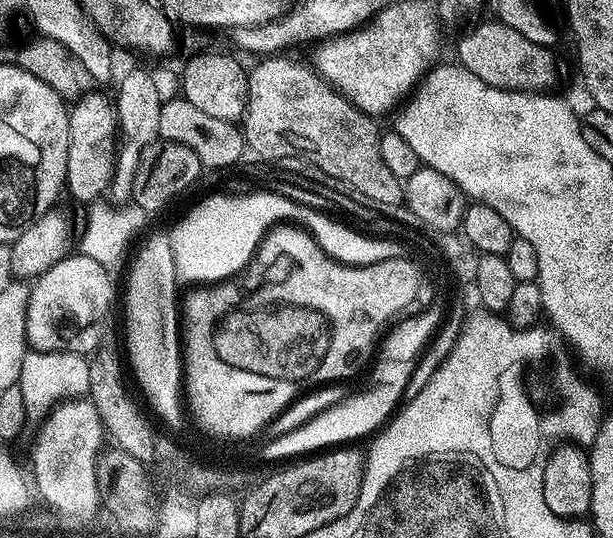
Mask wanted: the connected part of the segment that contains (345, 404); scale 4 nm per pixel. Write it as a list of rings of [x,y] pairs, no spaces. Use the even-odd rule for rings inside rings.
[[[366,388],[361,393],[352,397],[344,398],[338,403],[337,408],[329,410],[320,416],[312,417],[296,429],[282,436],[273,437],[262,450],[262,456],[266,460],[290,460],[308,456],[329,448],[348,444],[350,440],[356,440],[364,436],[373,435],[381,429],[385,422],[395,413],[399,407],[402,397],[392,394],[392,390],[380,390],[377,388]]]

